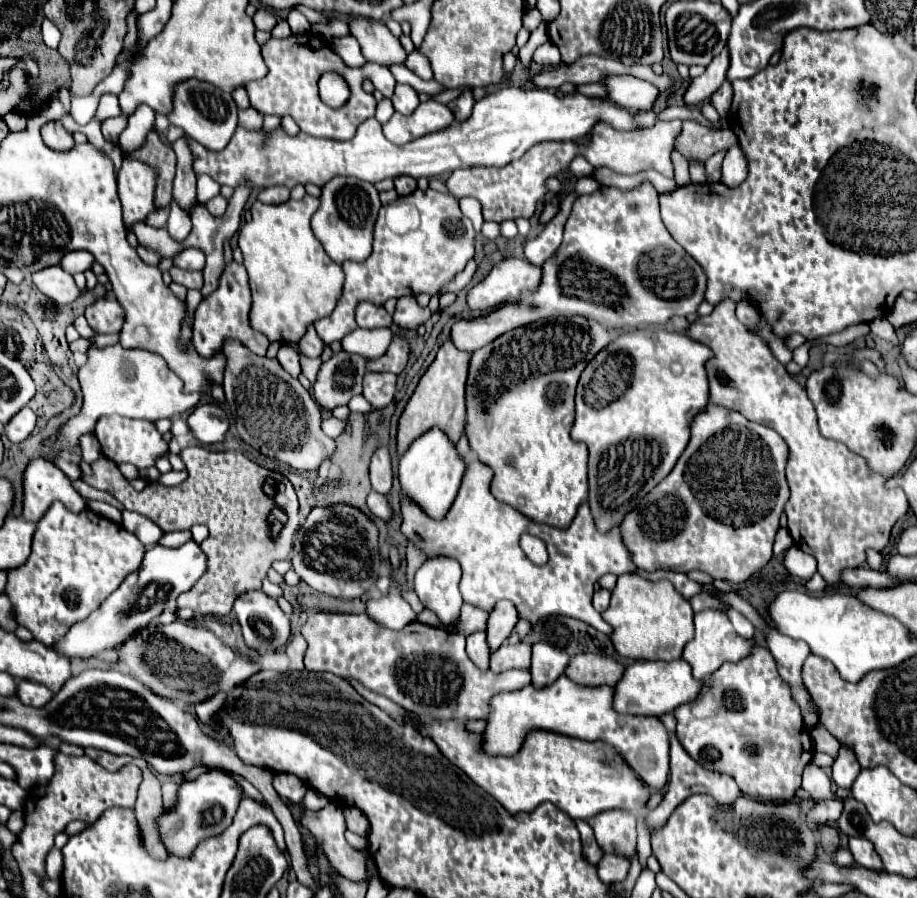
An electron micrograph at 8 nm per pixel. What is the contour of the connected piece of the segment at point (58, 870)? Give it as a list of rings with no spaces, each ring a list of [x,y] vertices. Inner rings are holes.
[[[59,848],[49,851],[45,860],[45,871],[48,877],[58,879],[63,870],[63,854]]]

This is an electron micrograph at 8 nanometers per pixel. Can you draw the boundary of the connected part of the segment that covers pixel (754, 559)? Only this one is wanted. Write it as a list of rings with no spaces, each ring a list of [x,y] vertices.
[[[715,404],[707,406],[707,412],[695,416],[693,424],[691,424],[691,440],[689,446],[685,448],[685,452],[681,454],[679,462],[675,464],[675,468],[671,470],[671,474],[667,478],[663,478],[647,496],[645,502],[641,500],[639,506],[635,510],[631,510],[631,514],[627,514],[627,518],[623,518],[621,522],[621,536],[629,548],[629,552],[633,554],[633,562],[637,564],[637,568],[643,568],[647,572],[655,572],[657,568],[661,570],[671,570],[671,572],[689,572],[689,570],[699,570],[709,574],[711,578],[719,578],[719,580],[729,580],[729,582],[743,582],[747,580],[755,570],[763,568],[771,556],[773,556],[773,538],[775,532],[779,530],[779,516],[783,512],[785,502],[789,500],[789,486],[787,486],[787,478],[785,478],[785,462],[787,462],[787,446],[783,442],[783,438],[779,438],[779,434],[775,434],[775,430],[763,426],[763,424],[753,424],[747,418],[743,418],[743,414],[739,412],[731,412],[725,408],[719,408]]]

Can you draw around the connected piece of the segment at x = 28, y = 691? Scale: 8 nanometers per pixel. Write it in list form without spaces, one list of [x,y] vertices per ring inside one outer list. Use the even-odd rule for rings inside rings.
[[[17,680],[17,696],[23,704],[39,708],[39,706],[45,706],[53,698],[53,692],[47,690],[47,686],[43,686],[43,684]]]

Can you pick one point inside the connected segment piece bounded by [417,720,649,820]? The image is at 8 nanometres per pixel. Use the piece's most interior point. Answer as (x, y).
(581, 778)

